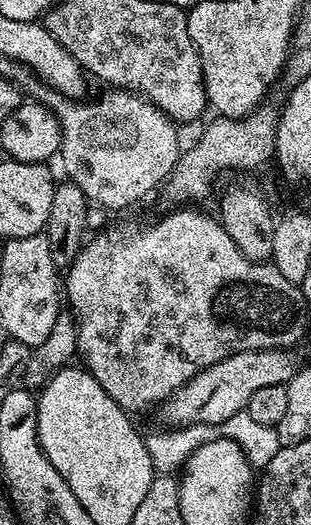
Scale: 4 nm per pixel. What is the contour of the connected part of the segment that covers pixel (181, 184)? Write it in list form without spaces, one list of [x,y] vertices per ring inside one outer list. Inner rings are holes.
[[[261,107],[245,119],[231,119],[217,116],[204,129],[192,149],[185,148],[172,169],[171,175],[162,187],[162,193],[172,201],[182,205],[199,202],[212,189],[212,185],[222,171],[230,169],[254,169],[271,162],[276,155],[277,110]]]

